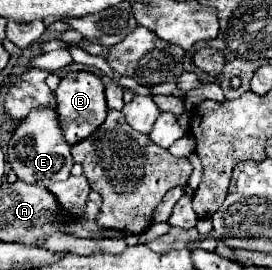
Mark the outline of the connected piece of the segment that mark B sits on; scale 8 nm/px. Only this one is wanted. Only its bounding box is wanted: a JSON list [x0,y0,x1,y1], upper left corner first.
[57,71,107,145]

